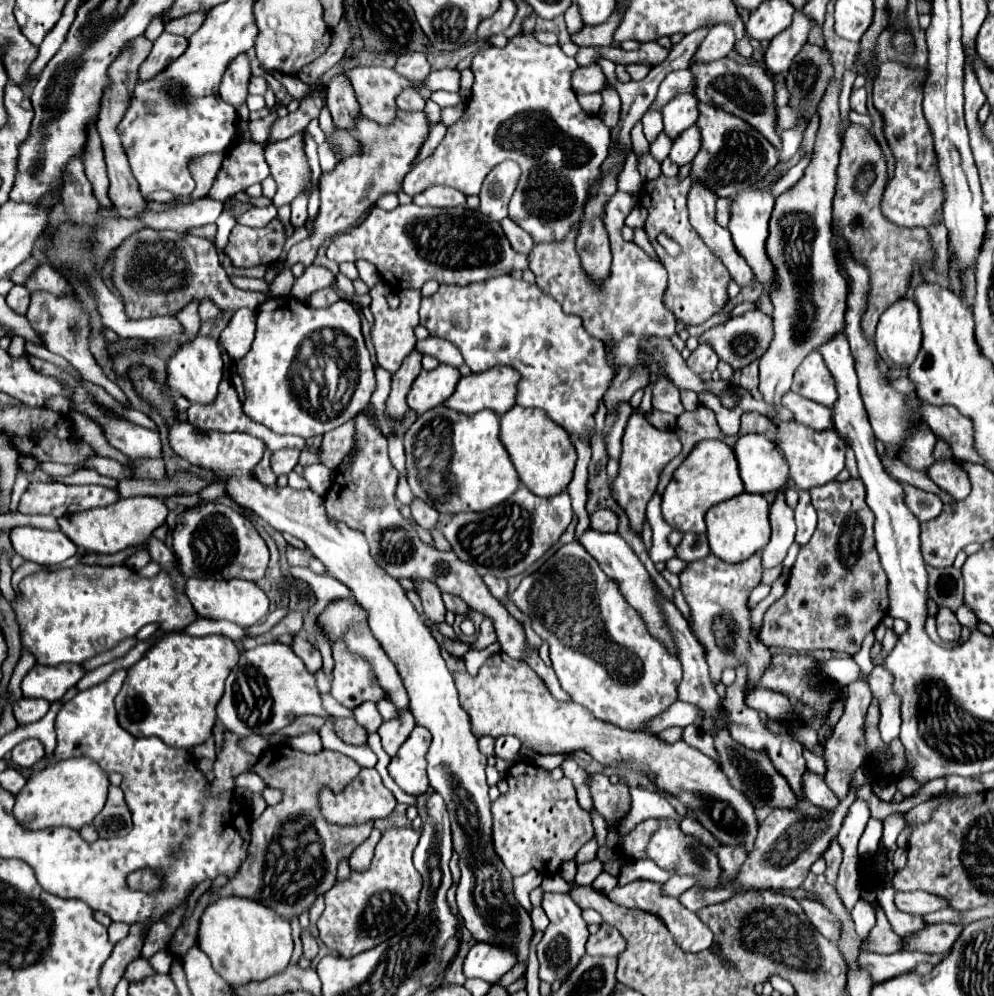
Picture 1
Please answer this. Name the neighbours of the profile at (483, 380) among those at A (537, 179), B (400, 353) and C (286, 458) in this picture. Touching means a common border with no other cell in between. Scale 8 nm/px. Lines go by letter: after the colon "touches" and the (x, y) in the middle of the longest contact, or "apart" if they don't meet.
A: apart
B: apart
C: apart

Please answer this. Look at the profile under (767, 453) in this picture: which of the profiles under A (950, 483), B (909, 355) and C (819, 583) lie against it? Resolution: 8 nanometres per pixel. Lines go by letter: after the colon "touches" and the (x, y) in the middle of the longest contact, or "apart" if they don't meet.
A: apart
B: apart
C: apart

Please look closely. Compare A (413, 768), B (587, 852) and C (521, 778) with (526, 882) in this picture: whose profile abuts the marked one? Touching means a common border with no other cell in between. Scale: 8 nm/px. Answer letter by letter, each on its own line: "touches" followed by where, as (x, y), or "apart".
A: apart
B: apart
C: touches (530, 871)

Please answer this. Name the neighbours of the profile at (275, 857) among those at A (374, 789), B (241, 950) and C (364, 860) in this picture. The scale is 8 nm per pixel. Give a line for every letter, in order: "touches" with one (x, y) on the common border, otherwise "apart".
A: touches (337, 792)
B: touches (260, 902)
C: touches (362, 843)

